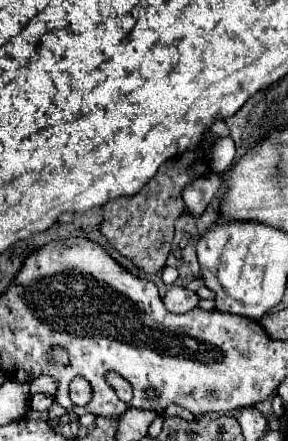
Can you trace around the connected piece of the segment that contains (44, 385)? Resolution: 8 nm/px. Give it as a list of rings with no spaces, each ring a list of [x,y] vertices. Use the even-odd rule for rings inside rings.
[[[40,376],[30,384],[30,394],[36,394],[42,391],[47,391],[53,398],[56,395],[57,386],[52,378],[48,376]]]

